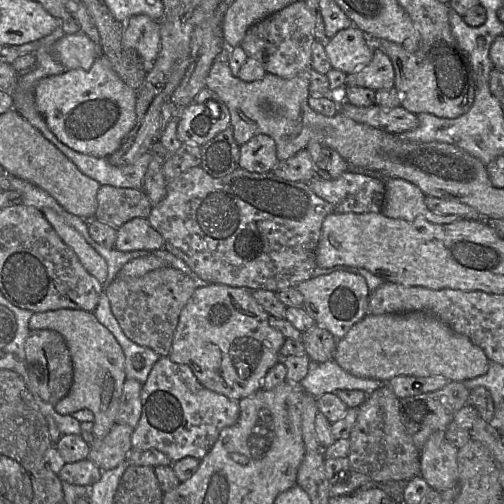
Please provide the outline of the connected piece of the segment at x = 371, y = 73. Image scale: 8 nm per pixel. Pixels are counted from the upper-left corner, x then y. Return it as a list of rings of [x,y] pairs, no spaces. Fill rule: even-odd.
[[[374,48],[371,62],[346,77],[346,87],[365,87],[375,91],[394,87],[395,71],[390,58]]]

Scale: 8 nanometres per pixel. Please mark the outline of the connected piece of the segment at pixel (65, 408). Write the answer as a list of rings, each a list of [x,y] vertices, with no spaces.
[[[59,309],[59,310],[48,311],[48,312],[43,312],[43,313],[34,313],[29,320],[29,327],[30,327],[30,330],[40,330],[40,329],[54,330],[54,331],[58,332],[59,334],[61,334],[63,336],[63,338],[65,339],[65,341],[69,347],[72,360],[73,360],[74,376],[73,376],[73,382],[72,382],[72,386],[70,388],[69,393],[63,399],[61,399],[54,406],[54,408],[61,415],[72,415],[75,412],[77,412],[79,410],[83,410],[83,409],[90,410],[94,415],[94,420],[92,422],[93,423],[92,433],[93,433],[94,439],[102,440],[103,438],[105,438],[105,436],[110,432],[110,430],[116,424],[116,418],[117,418],[117,414],[118,414],[118,410],[119,410],[120,398],[122,395],[124,382],[126,380],[126,368],[125,368],[126,359],[125,359],[125,355],[124,355],[124,352],[123,352],[120,344],[117,342],[117,340],[113,336],[113,334],[105,326],[103,326],[101,323],[99,323],[99,321],[95,317],[94,313],[84,311],[84,310]]]

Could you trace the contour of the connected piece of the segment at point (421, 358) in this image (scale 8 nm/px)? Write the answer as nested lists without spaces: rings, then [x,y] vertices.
[[[420,311],[366,315],[354,324],[342,339],[337,340],[333,361],[354,376],[382,382],[400,375],[432,376],[445,378],[448,381],[464,381],[484,375],[489,364],[484,351],[474,345],[468,337],[455,333],[437,317]]]

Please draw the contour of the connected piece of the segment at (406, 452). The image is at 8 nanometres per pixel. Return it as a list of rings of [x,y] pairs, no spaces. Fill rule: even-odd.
[[[382,383],[358,407],[347,457],[354,470],[369,476],[374,482],[409,481],[420,474],[420,452],[401,422],[399,401],[391,388]]]

